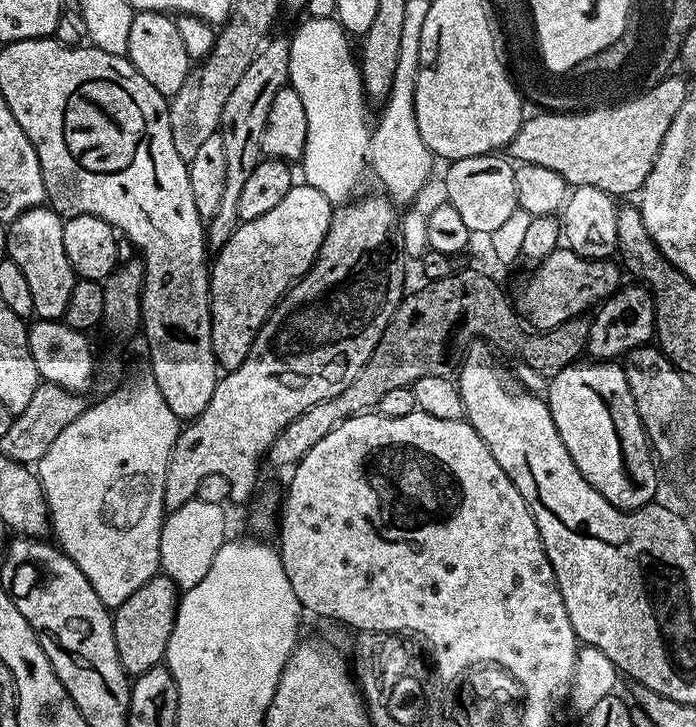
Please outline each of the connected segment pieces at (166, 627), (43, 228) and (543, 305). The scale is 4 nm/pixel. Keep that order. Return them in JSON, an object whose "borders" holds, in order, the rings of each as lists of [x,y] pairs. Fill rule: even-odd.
{"borders":[[[[158,574],[150,578],[150,582],[138,586],[138,590],[134,590],[134,594],[130,594],[122,606],[114,609],[114,642],[118,646],[120,664],[129,677],[140,676],[163,661],[170,634],[174,630],[177,603],[176,583],[169,576]]],[[[50,206],[31,208],[19,218],[7,225],[8,255],[7,259],[18,262],[18,267],[30,286],[30,295],[34,301],[34,313],[41,320],[60,320],[66,310],[66,302],[70,302],[70,292],[77,282],[76,271],[70,266],[70,258],[66,258],[66,246],[62,246],[62,230],[64,220]]],[[[561,246],[555,252],[550,253],[545,260],[539,261],[535,265],[536,268],[532,272],[532,277],[524,284],[524,289],[520,292],[520,304],[518,300],[518,308],[522,313],[523,319],[527,321],[533,329],[543,330],[553,328],[562,322],[566,322],[570,318],[587,313],[593,306],[599,305],[601,302],[613,296],[617,288],[621,287],[620,272],[622,276],[622,268],[619,263],[612,264],[611,259],[606,260],[587,260],[585,256],[579,256],[567,246]]]]}

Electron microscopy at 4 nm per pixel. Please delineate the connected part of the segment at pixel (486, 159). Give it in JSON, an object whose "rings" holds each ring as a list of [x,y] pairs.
{"rings":[[[500,154],[471,156],[451,161],[447,168],[448,172],[443,173],[443,178],[449,194],[448,203],[454,206],[454,210],[458,210],[469,233],[492,233],[517,210],[516,168],[511,159]]]}

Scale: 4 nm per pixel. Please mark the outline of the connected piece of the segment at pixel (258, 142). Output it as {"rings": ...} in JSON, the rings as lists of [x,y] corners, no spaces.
{"rings":[[[273,35],[261,48],[260,53],[246,66],[246,74],[238,86],[234,86],[226,106],[222,106],[219,134],[226,153],[226,190],[222,190],[222,203],[217,212],[206,222],[206,235],[209,249],[218,250],[230,238],[230,234],[241,223],[238,214],[238,198],[250,178],[254,166],[264,156],[262,150],[262,130],[266,130],[266,117],[270,115],[270,106],[274,103],[274,94],[288,84],[288,67],[290,66],[289,41]]]}

